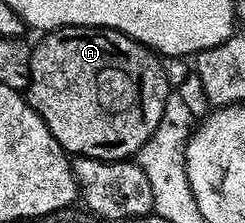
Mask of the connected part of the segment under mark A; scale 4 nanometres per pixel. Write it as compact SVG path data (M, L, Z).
M57 28L53 32L40 35L35 48L30 49L31 54L31 82L25 89L25 99L32 110L39 113L45 126L57 138L57 142L64 152L72 157L88 156L94 160L125 160L134 157L142 146L157 130L161 120L162 111L165 110L166 96L169 93L166 72L163 69L163 61L156 53L143 44L139 44L133 38L126 36L124 32L115 32L111 28Z

